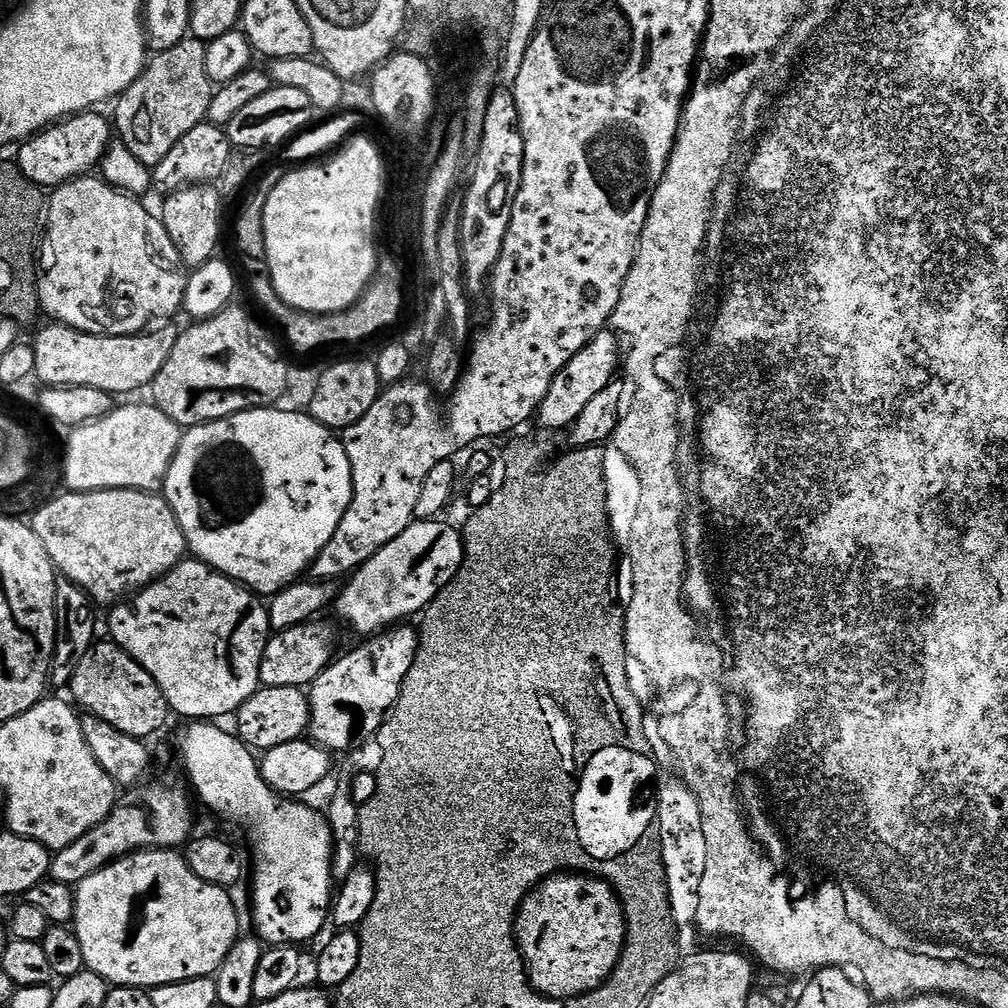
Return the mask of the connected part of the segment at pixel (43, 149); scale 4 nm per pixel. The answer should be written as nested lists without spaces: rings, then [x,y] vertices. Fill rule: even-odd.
[[[89,110],[78,112],[55,124],[29,136],[19,145],[20,153],[14,156],[14,163],[43,190],[55,190],[66,182],[77,180],[79,176],[87,176],[99,169],[109,144],[114,140],[114,124],[111,119],[103,116],[103,111]]]

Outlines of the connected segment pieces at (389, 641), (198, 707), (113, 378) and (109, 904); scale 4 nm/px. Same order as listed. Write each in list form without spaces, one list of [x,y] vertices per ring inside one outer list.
[[[401,622],[393,627],[385,628],[383,632],[375,633],[361,639],[357,648],[352,648],[348,653],[337,655],[322,674],[318,674],[316,681],[310,686],[307,693],[310,706],[310,722],[307,735],[313,744],[319,744],[329,753],[344,752],[363,740],[371,741],[384,725],[384,719],[394,706],[398,694],[402,690],[402,682],[414,663],[415,655],[420,646],[420,634],[411,623]]]
[[[185,558],[171,568],[165,576],[161,576],[159,580],[155,580],[148,587],[140,589],[131,598],[117,603],[109,612],[112,612],[108,616],[108,628],[112,631],[111,639],[126,654],[133,656],[146,670],[146,674],[150,674],[150,678],[154,678],[154,682],[158,682],[158,690],[162,690],[169,709],[175,715],[177,712],[178,715],[185,716],[185,721],[216,722],[221,719],[219,716],[231,717],[240,709],[242,702],[246,702],[246,698],[253,696],[262,686],[260,683],[262,654],[266,650],[270,633],[273,631],[271,622],[268,620],[268,608],[265,601],[256,593],[249,592],[238,581],[231,580],[228,576],[222,575],[221,572],[216,572],[209,564],[203,564],[202,561],[195,558]]]
[[[48,322],[30,344],[34,352],[35,379],[40,379],[41,385],[49,388],[94,386],[94,390],[113,394],[147,389],[158,370],[162,370],[166,358],[170,358],[178,335],[177,329],[172,328],[151,332],[138,336],[95,336],[59,322]]]
[[[146,848],[121,856],[119,860],[113,860],[105,868],[100,868],[94,874],[82,878],[80,883],[75,885],[74,899],[72,901],[72,920],[74,931],[78,938],[78,946],[82,946],[82,958],[85,969],[98,974],[102,979],[107,980],[109,985],[121,988],[143,988],[151,990],[158,986],[166,986],[174,982],[186,982],[203,976],[215,977],[219,966],[234,947],[236,941],[242,936],[240,931],[240,920],[236,917],[236,904],[232,901],[233,893],[226,888],[219,888],[210,882],[202,882],[194,870],[186,863],[179,851],[166,848]]]

